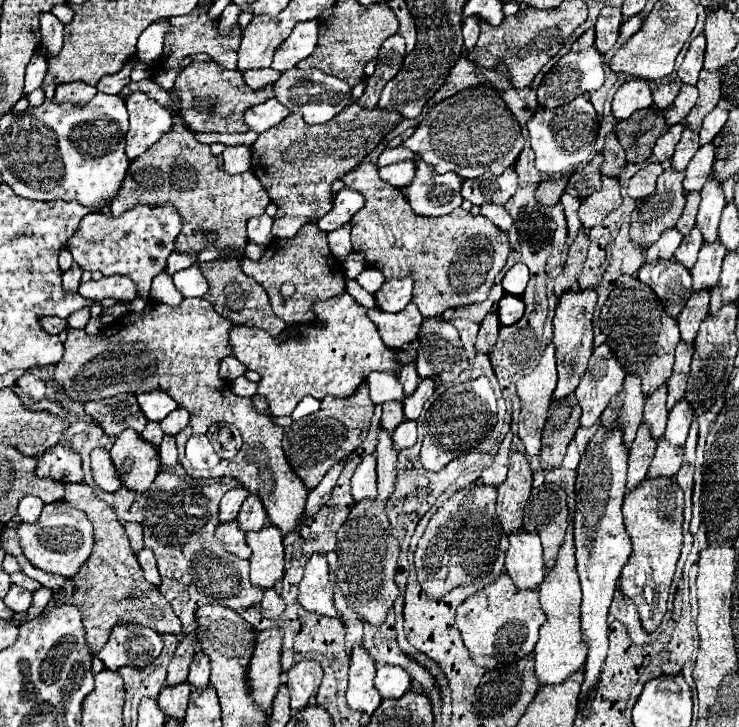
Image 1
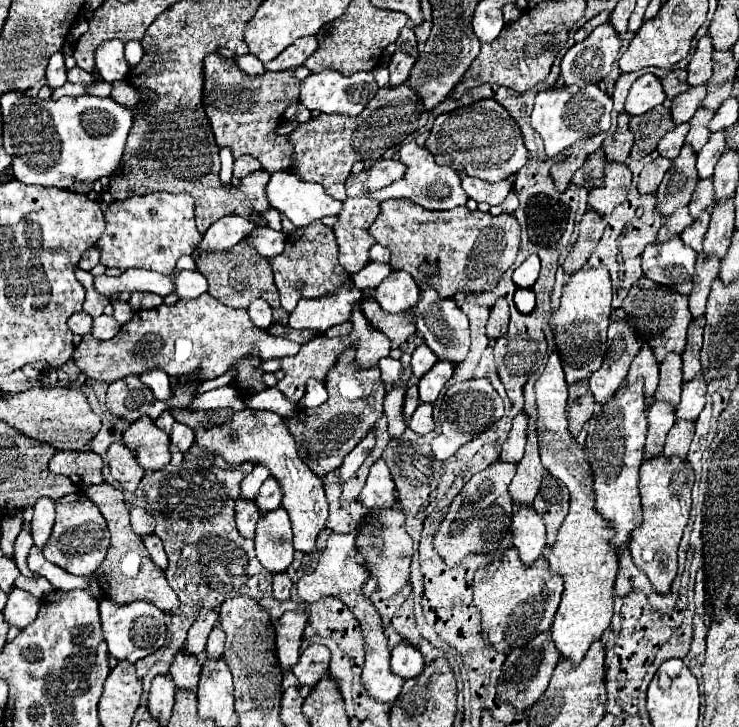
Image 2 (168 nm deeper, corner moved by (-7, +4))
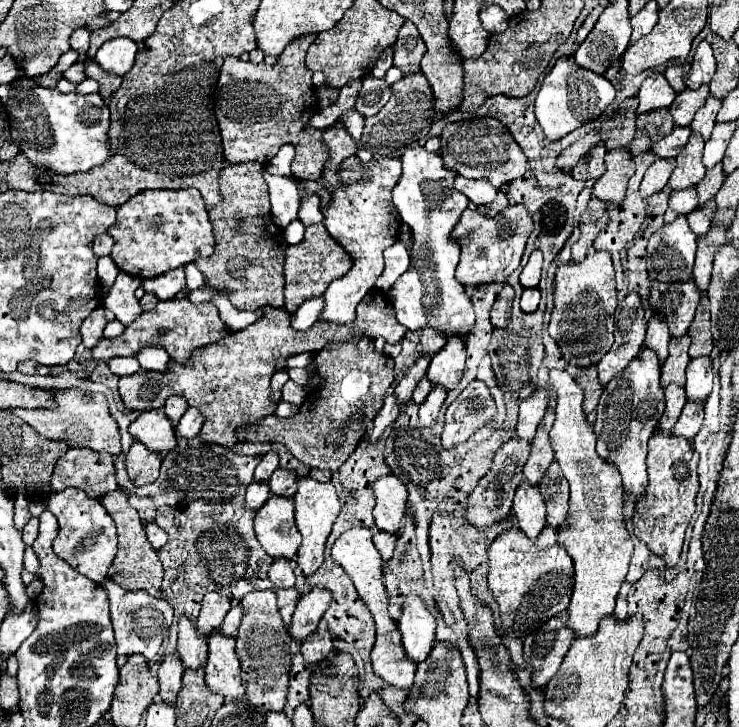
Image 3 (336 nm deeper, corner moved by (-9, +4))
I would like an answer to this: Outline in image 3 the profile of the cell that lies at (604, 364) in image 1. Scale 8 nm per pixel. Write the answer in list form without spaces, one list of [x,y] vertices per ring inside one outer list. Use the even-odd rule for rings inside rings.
[[[630,292],[624,300],[618,302],[616,308],[616,330],[614,344],[598,362],[598,374],[602,386],[610,382],[612,376],[622,372],[634,356],[640,352],[646,334],[644,306],[638,292]]]

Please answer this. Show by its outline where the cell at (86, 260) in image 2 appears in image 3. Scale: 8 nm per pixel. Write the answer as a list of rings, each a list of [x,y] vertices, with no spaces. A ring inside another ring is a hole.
[[[98,234],[94,238],[94,246],[92,248],[94,248],[96,256],[108,256],[112,246],[114,246],[114,238],[110,234]]]

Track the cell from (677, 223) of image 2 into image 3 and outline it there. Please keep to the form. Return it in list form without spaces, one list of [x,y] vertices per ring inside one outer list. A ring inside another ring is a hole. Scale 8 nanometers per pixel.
[[[692,186],[692,188],[686,188],[686,190],[674,190],[674,192],[670,194],[670,204],[668,204],[664,222],[670,224],[670,222],[674,222],[678,216],[690,214],[696,206],[698,206],[698,194],[696,194],[696,188],[694,188],[694,186]]]

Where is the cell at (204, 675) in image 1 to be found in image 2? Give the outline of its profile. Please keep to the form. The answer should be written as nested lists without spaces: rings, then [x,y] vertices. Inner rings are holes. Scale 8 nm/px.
[[[216,626],[210,636],[208,636],[208,642],[206,642],[206,652],[204,656],[206,658],[220,658],[222,656],[222,650],[224,650],[224,632]]]

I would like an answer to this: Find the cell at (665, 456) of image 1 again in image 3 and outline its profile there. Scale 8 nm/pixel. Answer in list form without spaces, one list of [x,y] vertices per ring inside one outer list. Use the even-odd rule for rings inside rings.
[[[688,400],[676,426],[672,428],[672,434],[680,434],[680,436],[686,436],[688,440],[692,440],[700,426],[702,426],[702,420],[704,420],[704,402],[702,400]]]

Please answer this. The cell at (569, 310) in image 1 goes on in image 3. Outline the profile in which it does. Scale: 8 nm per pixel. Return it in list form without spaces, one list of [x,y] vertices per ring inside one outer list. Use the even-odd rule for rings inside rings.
[[[590,250],[582,262],[558,264],[554,276],[554,310],[548,332],[570,364],[586,368],[588,364],[596,364],[610,350],[614,342],[614,310],[616,282],[610,252]]]

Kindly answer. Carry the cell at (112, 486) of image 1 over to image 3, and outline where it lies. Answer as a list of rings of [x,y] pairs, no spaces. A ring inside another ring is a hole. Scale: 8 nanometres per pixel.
[[[134,442],[126,460],[126,470],[136,486],[146,486],[158,478],[160,464],[162,464],[160,454],[150,452],[142,442]]]

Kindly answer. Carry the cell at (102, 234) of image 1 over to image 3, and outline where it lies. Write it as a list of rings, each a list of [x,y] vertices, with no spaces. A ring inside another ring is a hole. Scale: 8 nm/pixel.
[[[188,188],[188,190],[144,190],[130,198],[126,204],[118,208],[118,220],[114,226],[108,228],[108,234],[114,236],[116,244],[112,248],[112,260],[120,270],[126,274],[138,276],[140,280],[146,278],[156,278],[168,270],[174,270],[178,266],[190,264],[198,258],[206,258],[214,254],[214,234],[212,234],[212,224],[208,210],[204,206],[204,200],[198,190]]]

